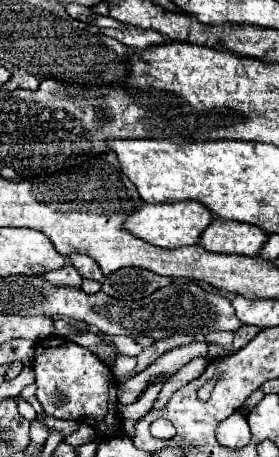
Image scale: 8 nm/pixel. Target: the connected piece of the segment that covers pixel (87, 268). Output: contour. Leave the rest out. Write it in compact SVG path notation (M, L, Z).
M69 255L67 259L69 259L71 265L75 265L75 269L81 273L81 277L89 277L89 279L95 279L99 283L105 279L99 265L91 257L87 257L87 255Z

